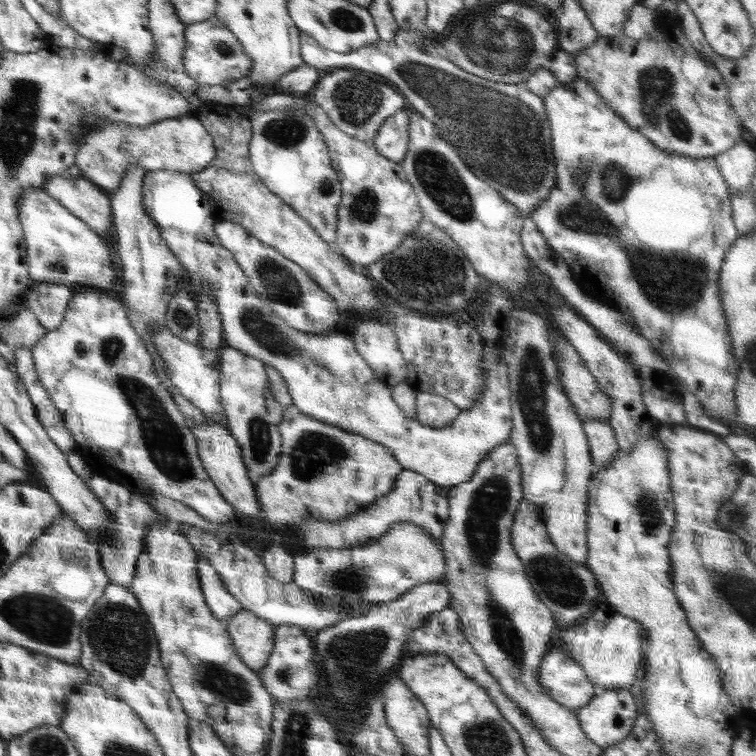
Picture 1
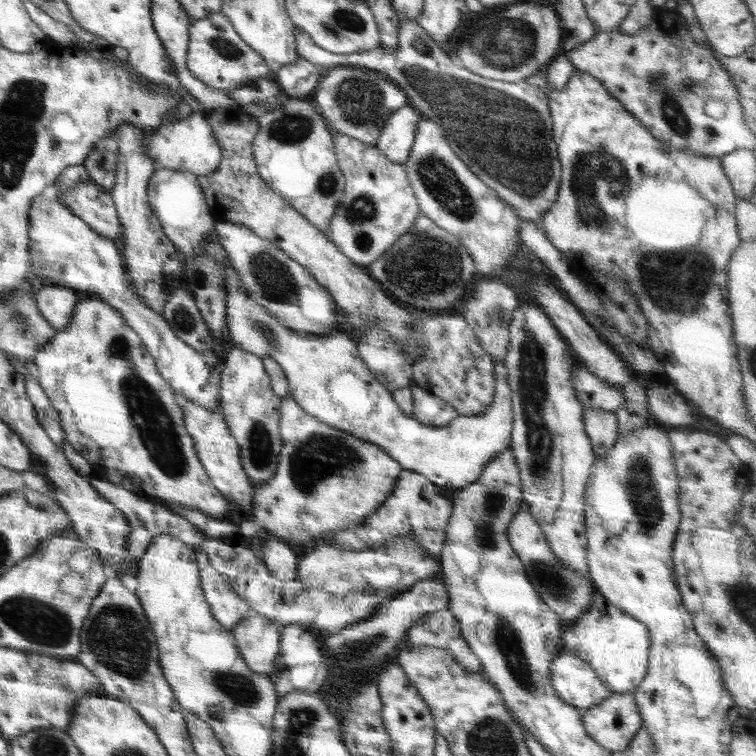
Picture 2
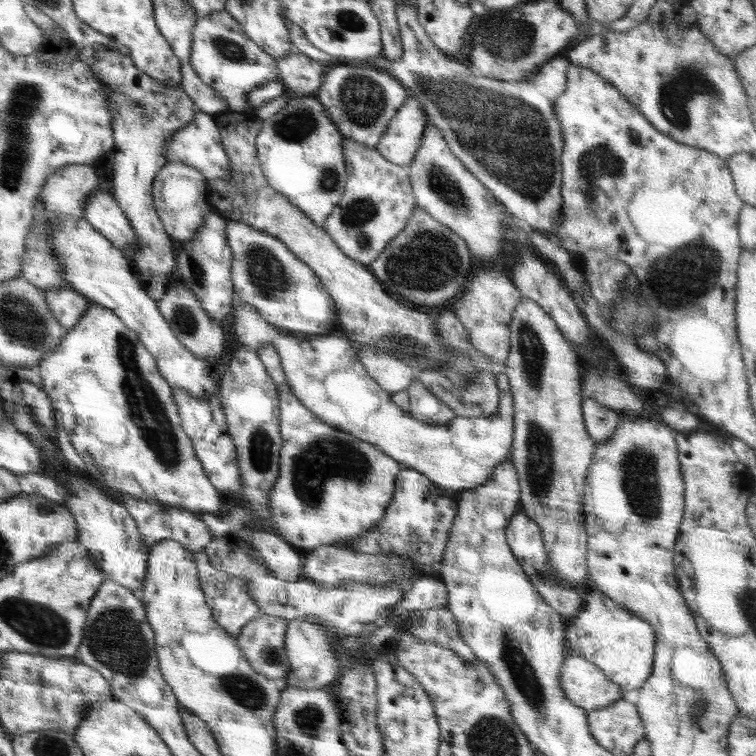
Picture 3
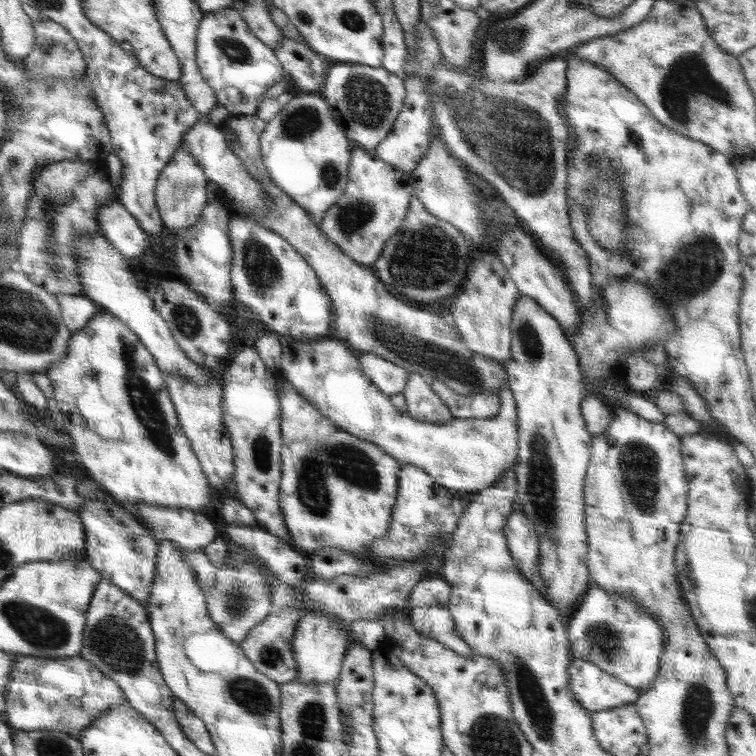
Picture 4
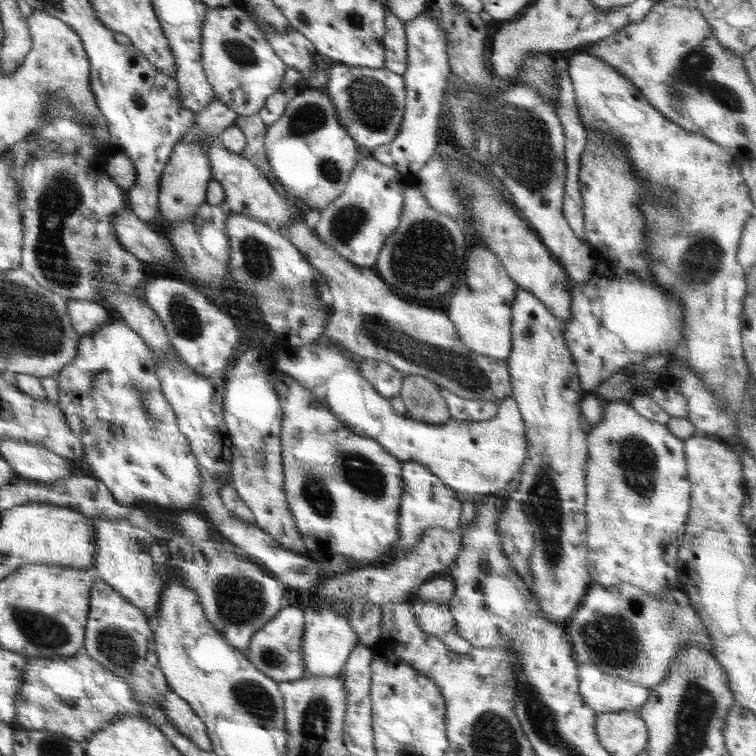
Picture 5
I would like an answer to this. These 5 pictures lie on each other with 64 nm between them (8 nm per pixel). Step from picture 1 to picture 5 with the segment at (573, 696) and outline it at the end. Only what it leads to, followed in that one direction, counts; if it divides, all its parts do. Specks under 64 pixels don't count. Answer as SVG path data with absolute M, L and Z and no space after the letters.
M578 663L576 669L580 677L578 691L597 713L638 711L650 698L650 687L602 672L597 666Z

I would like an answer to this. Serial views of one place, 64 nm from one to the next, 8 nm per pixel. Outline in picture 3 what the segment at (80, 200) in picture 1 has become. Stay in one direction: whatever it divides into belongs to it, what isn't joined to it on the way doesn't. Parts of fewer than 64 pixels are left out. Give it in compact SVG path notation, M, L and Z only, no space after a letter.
M110 191L94 192L84 204L84 220L127 255L136 250L136 233Z

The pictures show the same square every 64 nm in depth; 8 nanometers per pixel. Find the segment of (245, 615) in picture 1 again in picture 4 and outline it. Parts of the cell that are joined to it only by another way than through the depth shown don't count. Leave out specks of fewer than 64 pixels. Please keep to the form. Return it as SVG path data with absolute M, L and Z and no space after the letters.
M286 609L279 613L271 613L246 634L244 642L240 642L243 653L254 665L254 668L276 683L283 684L294 681L294 678L298 676L298 663L294 659L292 638L294 638L296 624L300 622L303 615L304 612L298 611L298 609Z

